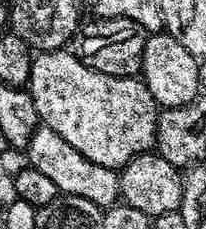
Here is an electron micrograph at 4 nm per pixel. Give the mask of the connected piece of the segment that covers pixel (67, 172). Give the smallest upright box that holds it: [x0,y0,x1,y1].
[26,124,121,207]

